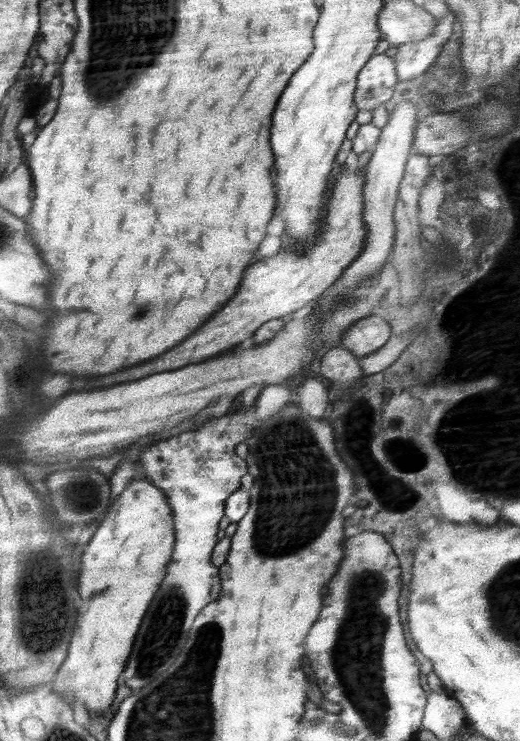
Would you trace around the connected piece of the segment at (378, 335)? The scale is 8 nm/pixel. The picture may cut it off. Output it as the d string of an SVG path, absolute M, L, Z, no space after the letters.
M370 313L352 323L342 333L341 345L357 357L376 351L391 337L389 322Z

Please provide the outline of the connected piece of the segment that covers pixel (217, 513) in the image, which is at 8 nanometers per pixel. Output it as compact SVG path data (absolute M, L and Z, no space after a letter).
M260 388L242 392L240 401L233 408L236 413L210 418L195 430L179 431L178 436L167 436L165 440L146 448L140 454L144 470L142 477L168 498L173 515L174 551L168 563L168 572L158 592L152 598L150 608L142 618L142 626L134 637L132 652L126 668L119 676L118 685L142 688L158 678L176 660L180 648L188 638L188 630L208 602L218 599L221 590L219 569L210 561L212 550L222 535L220 520L224 518L225 500L241 489L241 478L247 474L247 464L236 454L236 446L250 436L256 422L254 404Z

